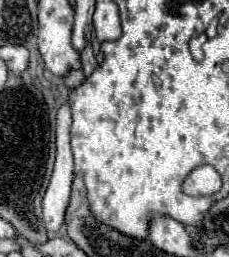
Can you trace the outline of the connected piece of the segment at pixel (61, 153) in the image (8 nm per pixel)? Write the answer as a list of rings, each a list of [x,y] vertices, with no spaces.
[[[64,103],[56,115],[56,165],[42,201],[44,225],[50,233],[56,233],[64,223],[64,213],[70,201],[70,187],[74,181],[70,127],[72,127],[72,111],[68,109],[68,103]]]

